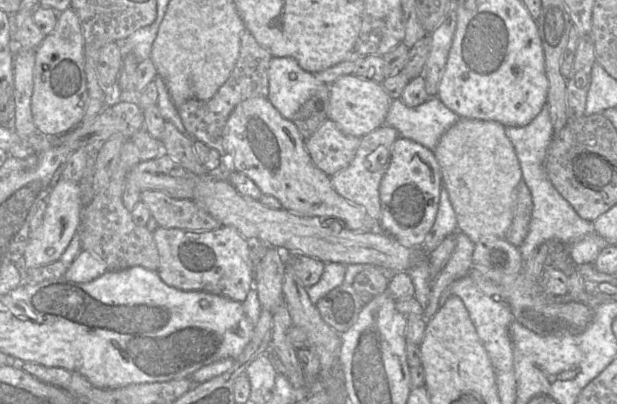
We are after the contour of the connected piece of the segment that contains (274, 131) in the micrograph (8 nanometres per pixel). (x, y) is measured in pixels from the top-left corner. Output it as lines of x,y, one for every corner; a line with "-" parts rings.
249,98
234,108
223,129
223,149
230,167
254,181
262,194
278,199
283,209
305,217
337,218
343,221
344,228
353,232
381,230
379,222
373,221
360,207
350,203
334,190
331,177
312,162
304,139
294,122
285,119
267,98

